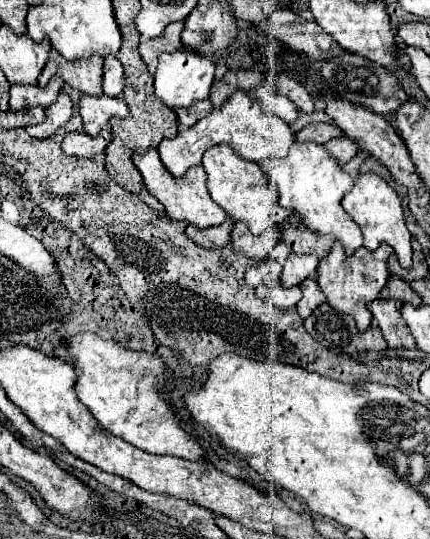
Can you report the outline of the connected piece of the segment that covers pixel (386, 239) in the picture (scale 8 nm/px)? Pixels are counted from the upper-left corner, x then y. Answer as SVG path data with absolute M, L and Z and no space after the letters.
M373 173L359 175L353 189L343 197L341 205L347 211L347 215L359 225L359 229L363 233L363 239L365 239L363 241L365 249L373 251L381 243L387 243L397 253L397 259L399 259L401 267L405 267L405 269L413 267L413 261L411 261L411 233L405 227L401 199L379 175L373 175Z

